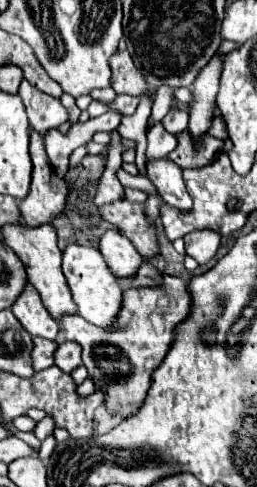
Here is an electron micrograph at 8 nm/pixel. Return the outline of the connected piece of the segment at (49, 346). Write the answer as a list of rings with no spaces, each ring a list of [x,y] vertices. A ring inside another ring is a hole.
[[[34,337],[34,349],[32,349],[32,363],[36,371],[42,371],[50,365],[54,365],[54,351],[58,349],[56,341]]]

